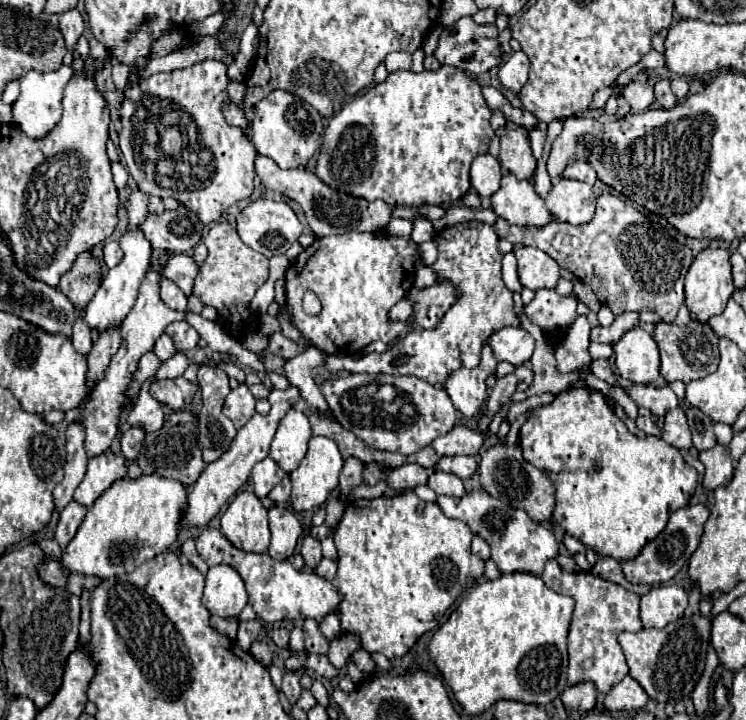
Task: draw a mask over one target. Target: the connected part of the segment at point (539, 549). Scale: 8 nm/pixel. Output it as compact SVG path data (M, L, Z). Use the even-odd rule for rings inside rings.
M470 491L466 497L438 497L436 501L446 517L464 521L474 533L478 533L492 549L492 559L496 561L500 573L532 573L536 577L542 575L544 565L548 559L558 555L558 541L552 531L542 527L540 523L532 521L526 511L512 509L502 505L500 499L490 497L486 491Z

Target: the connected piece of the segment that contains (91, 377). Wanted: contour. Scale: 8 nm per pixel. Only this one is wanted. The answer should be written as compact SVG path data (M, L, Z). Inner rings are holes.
M110 329L100 335L100 339L94 343L92 351L88 353L88 395L96 387L96 383L104 377L104 371L112 359L112 355L120 347L120 331Z

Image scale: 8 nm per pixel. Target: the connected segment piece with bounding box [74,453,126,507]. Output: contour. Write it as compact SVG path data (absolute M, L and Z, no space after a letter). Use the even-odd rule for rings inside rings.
M104 453L88 461L88 471L84 481L74 491L74 501L92 507L92 503L118 479L126 477L126 467L122 467L122 457Z

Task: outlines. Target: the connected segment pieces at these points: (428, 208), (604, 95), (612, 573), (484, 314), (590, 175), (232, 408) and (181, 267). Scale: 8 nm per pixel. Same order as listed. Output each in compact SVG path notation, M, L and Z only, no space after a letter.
M420 205L418 207L418 213L426 215L428 219L442 219L446 215L446 209L444 207L438 207L438 205Z
M614 85L610 87L610 89L602 89L602 91L598 91L596 95L594 95L594 99L592 99L592 103L590 103L590 106L586 111L583 111L579 115L574 116L584 116L588 111L594 110L594 109L602 109L604 105L606 105L606 99L612 95L612 91L614 91Z
M604 557L599 559L591 569L592 574L599 576L607 581L616 583L626 590L645 595L650 591L651 587L648 585L634 585L629 583L621 570L620 563L611 557Z
M470 221L456 223L436 233L438 259L430 265L436 271L436 283L450 281L456 285L456 303L446 311L436 329L408 331L384 353L366 353L360 359L346 355L330 355L326 367L332 373L392 373L414 375L432 385L442 385L444 379L458 367L476 367L484 341L504 327L518 327L520 319L514 313L512 293L502 281L502 255L498 251L498 235L494 227Z
M578 161L578 163L572 163L572 165L568 165L564 171L562 171L562 175L560 177L564 177L564 179L578 179L578 181L584 181L584 183L588 183L588 185L594 185L596 183L596 171L588 165L588 163L584 163L584 161Z
M242 383L240 387L236 387L236 389L230 391L230 395L226 397L226 403L224 403L224 409L222 411L224 411L224 415L228 415L232 419L234 427L240 429L256 413L254 411L254 403L256 403L256 399L248 391L248 387Z
M186 253L170 257L162 273L166 279L172 279L186 295L192 295L192 283L194 283L194 277L198 275L198 265L194 257Z

